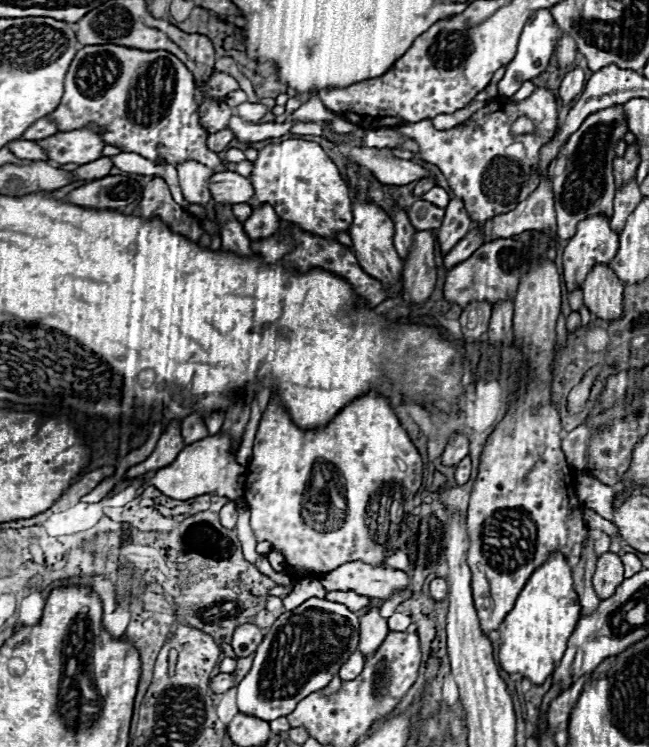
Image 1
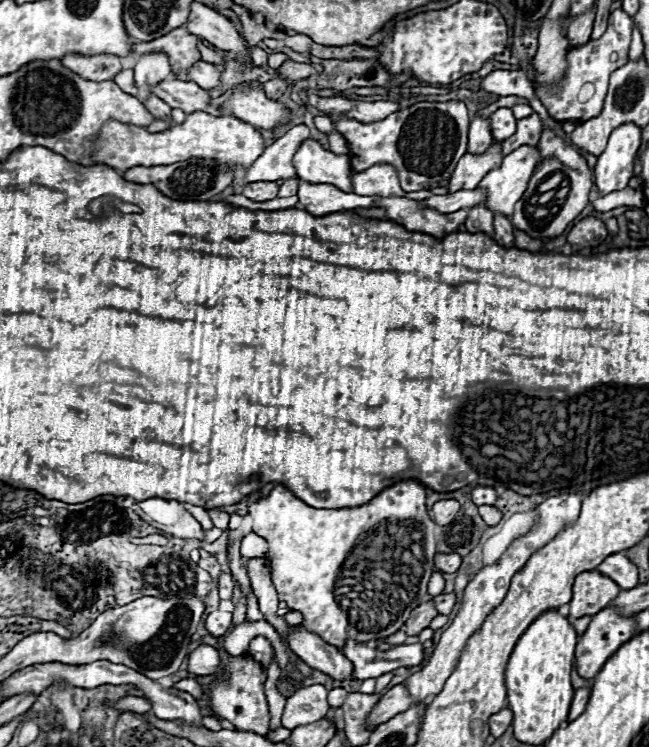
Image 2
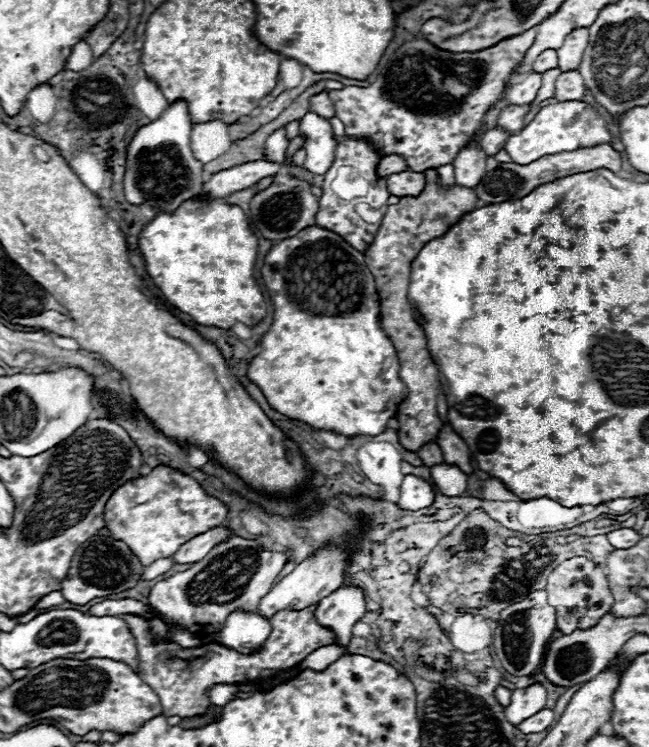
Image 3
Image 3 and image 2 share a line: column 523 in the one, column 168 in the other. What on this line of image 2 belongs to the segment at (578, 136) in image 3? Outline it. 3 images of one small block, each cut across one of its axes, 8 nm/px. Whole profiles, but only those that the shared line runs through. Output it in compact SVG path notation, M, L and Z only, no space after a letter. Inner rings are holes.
M196 112L188 114L184 124L176 124L158 134L150 134L146 128L138 126L124 126L122 122L106 122L104 130L100 130L96 162L122 172L134 166L174 164L190 158L212 160L214 164L228 168L250 168L254 160L264 152L264 148L264 138L252 124L246 124L234 116L210 116L204 112Z

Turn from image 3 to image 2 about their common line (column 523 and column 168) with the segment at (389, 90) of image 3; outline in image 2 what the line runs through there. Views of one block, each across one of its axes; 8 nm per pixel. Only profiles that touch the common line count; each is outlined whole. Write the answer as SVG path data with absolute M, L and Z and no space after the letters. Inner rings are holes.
M184 26L180 30L172 30L172 34L164 34L164 38L156 38L152 42L136 42L132 44L132 56L140 58L144 54L154 54L154 52L164 52L170 60L172 74L178 80L188 82L188 70L200 62L200 50L198 50L198 38L194 34L188 34Z

